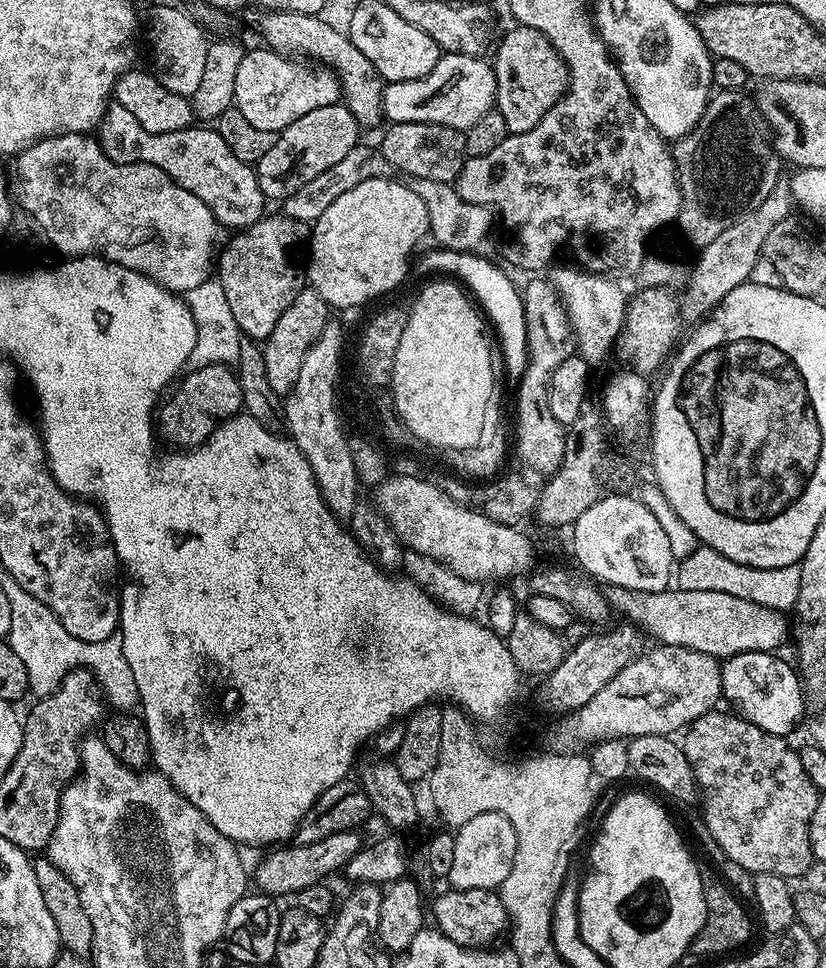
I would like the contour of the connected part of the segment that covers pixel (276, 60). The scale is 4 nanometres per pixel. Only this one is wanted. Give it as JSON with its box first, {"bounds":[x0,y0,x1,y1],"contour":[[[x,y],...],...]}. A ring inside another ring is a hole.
{"bounds":[234,46,342,134],"contour":[[[259,46],[245,51],[242,63],[238,66],[238,75],[234,77],[234,107],[250,121],[250,126],[257,130],[270,130],[279,134],[290,122],[298,122],[302,114],[310,114],[310,110],[318,110],[318,106],[339,104],[342,100],[340,79],[327,66],[317,66],[300,58],[279,56],[267,46]]]}

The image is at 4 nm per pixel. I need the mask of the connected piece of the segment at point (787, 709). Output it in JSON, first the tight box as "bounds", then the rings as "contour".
{"bounds":[721,651,804,737],"contour":[[[750,651],[729,656],[721,663],[721,686],[725,701],[734,705],[733,709],[739,715],[775,736],[789,737],[789,733],[799,724],[804,714],[804,696],[797,674],[788,663],[776,659],[773,653]]]}

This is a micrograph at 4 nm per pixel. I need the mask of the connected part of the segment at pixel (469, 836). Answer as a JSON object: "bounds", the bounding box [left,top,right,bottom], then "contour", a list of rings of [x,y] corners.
{"bounds":[446,812,518,889],"contour":[[[483,812],[470,818],[465,824],[455,829],[454,862],[446,877],[447,883],[453,889],[466,888],[499,889],[502,882],[506,882],[506,874],[514,866],[514,854],[518,846],[518,838],[514,834],[514,826],[510,826],[507,818],[502,814]]]}

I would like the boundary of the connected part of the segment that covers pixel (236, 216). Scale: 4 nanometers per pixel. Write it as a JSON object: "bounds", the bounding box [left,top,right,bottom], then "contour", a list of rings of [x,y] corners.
{"bounds":[98,103,266,230],"contour":[[[109,103],[98,129],[100,149],[117,164],[153,164],[178,186],[190,190],[194,198],[202,198],[225,230],[243,230],[265,215],[266,198],[258,186],[253,165],[234,158],[230,146],[222,142],[222,134],[212,126],[193,126],[170,134],[150,134],[138,126],[138,118],[126,106]]]}

